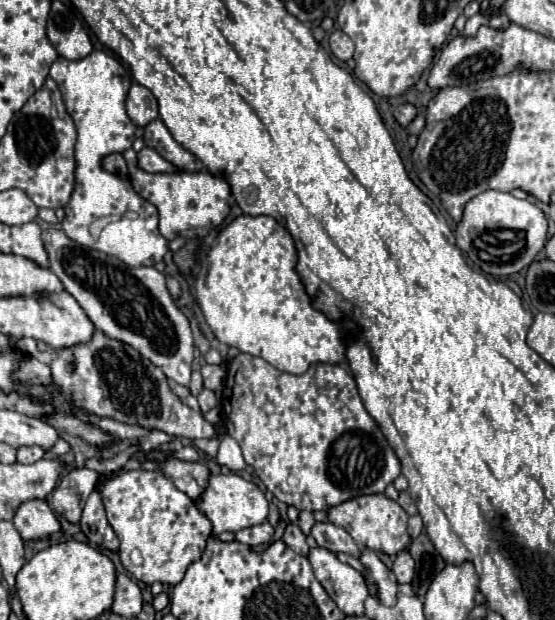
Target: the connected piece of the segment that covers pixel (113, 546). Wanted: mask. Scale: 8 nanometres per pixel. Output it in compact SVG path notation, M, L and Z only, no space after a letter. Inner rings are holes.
M131 458L121 470L109 474L109 476L101 476L95 490L91 492L91 496L87 498L87 504L83 508L83 518L81 518L81 530L85 532L85 536L89 538L91 544L99 546L99 548L105 548L105 550L117 550L119 548L119 540L113 532L113 528L109 526L107 522L107 516L105 516L105 508L103 508L103 502L101 502L101 484L111 478L111 476L117 476L121 472L129 472L133 468L139 468L139 460Z

